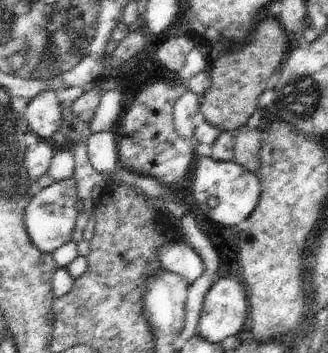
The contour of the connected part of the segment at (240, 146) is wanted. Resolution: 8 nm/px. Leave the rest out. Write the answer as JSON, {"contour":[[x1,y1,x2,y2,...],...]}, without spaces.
{"contour":[[261,130,237,132,233,138,233,162,243,170,255,174,261,166]]}

